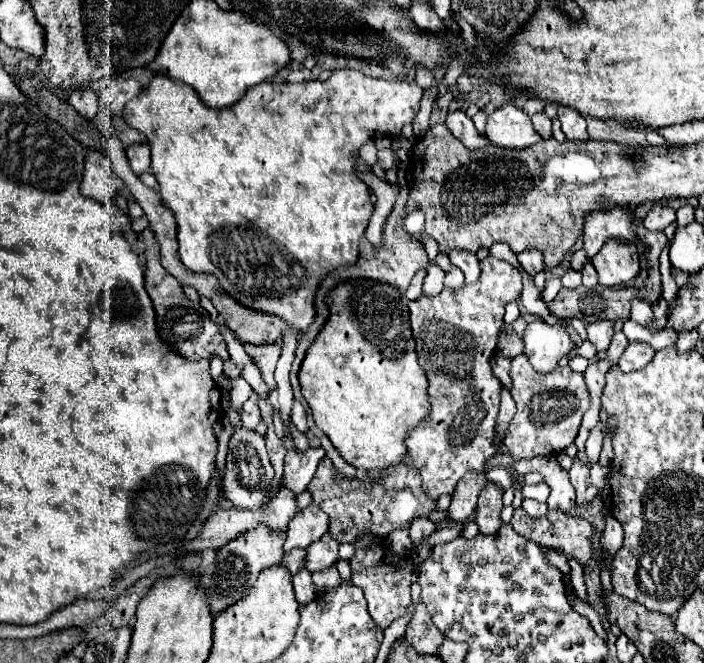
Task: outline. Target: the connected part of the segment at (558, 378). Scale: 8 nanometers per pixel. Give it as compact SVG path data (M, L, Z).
M524 354L512 358L512 388L510 394L516 402L516 414L510 420L504 444L514 460L534 456L554 456L570 446L578 434L582 416L590 406L584 374L572 368L556 368L552 374L540 374L532 368Z

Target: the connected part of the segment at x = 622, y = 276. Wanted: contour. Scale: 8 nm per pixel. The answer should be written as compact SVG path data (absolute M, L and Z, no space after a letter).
M608 238L600 252L592 258L602 286L628 284L640 274L640 260L636 244Z

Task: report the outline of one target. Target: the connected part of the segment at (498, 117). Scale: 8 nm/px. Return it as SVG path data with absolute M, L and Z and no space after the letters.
M506 104L488 116L486 138L500 148L528 148L540 142L528 114L514 104Z

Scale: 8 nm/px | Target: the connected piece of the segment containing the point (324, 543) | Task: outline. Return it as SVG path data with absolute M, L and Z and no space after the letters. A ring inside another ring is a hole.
M324 534L316 544L308 546L306 558L304 558L304 568L310 572L318 572L328 568L338 560L338 542L332 542L328 534Z

